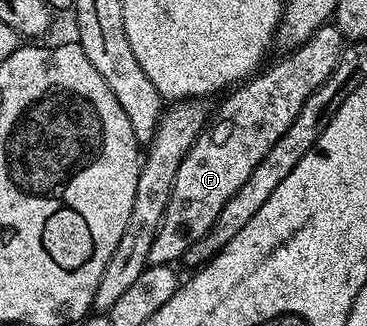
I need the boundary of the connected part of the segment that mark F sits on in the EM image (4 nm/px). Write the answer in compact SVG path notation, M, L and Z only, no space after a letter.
M327 23L315 30L307 42L282 55L285 57L278 64L258 71L228 93L225 105L215 112L211 123L199 134L191 150L187 150L187 158L179 162L159 234L155 234L155 243L151 245L150 264L172 265L180 261L185 251L211 230L211 222L219 218L219 210L227 206L227 198L251 178L251 170L263 162L267 150L287 134L287 126L295 122L299 110L303 110L303 102L327 82L346 43L336 23Z

